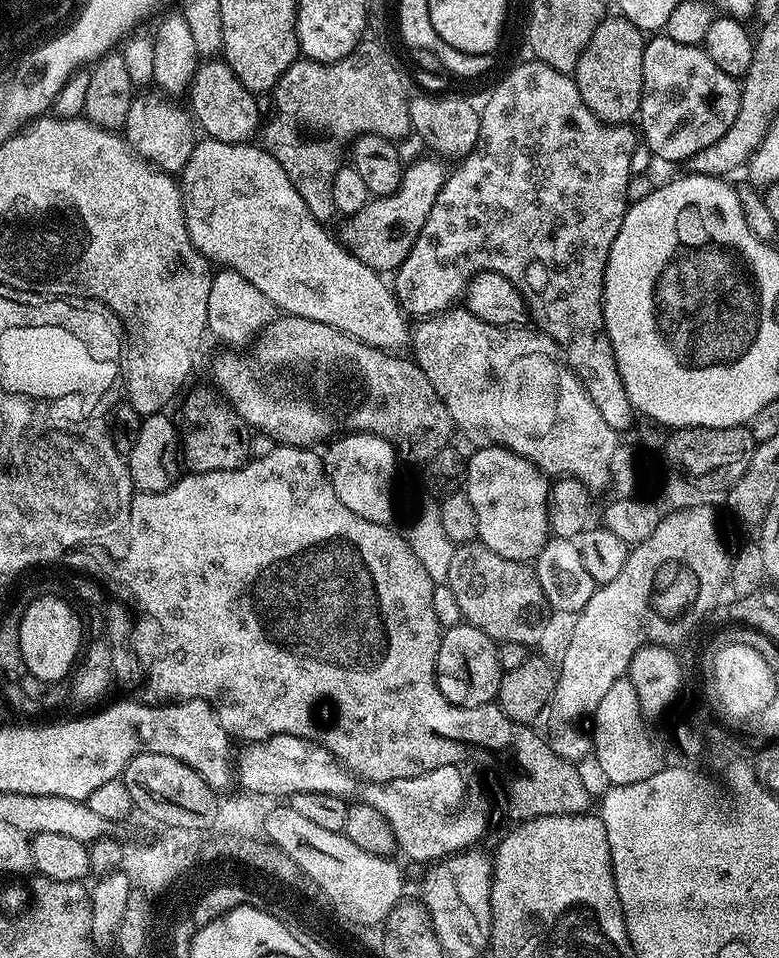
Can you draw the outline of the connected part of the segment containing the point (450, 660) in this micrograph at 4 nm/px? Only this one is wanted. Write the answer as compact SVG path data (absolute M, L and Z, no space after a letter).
M459 622L453 628L445 627L436 655L436 684L452 704L476 707L495 701L500 689L501 670L496 653L497 641L491 640L472 624Z

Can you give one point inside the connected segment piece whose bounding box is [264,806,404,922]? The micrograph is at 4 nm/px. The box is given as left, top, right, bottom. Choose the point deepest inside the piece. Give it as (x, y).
(361, 886)

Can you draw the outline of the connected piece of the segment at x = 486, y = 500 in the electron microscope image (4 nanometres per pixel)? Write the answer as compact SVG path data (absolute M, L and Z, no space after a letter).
M476 448L473 456L466 460L464 488L477 514L477 537L494 554L511 560L535 561L536 556L546 546L550 537L548 526L549 481L539 468L535 468L526 458L514 454L509 448Z

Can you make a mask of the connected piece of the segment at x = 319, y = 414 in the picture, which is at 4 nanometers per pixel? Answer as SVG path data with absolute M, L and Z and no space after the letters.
M287 314L281 315L268 326L259 344L260 346L257 348L256 354L247 361L242 358L224 358L218 361L216 364L217 385L215 384L215 387L219 389L224 399L235 408L237 414L249 426L256 429L259 433L271 436L273 440L279 442L281 445L316 446L319 440L325 439L324 441L327 441L341 430L373 432L376 436L381 436L390 441L393 448L396 449L397 453L403 459L405 456L408 460L427 462L430 458L434 458L434 454L438 454L438 450L447 448L453 443L452 432L454 436L454 425L450 418L450 410L446 410L442 398L438 398L434 386L430 386L430 378L426 378L426 374L422 374L422 370L411 359L408 359L409 361L403 360L403 355L384 352L380 348L366 346L361 340L355 340L350 334L342 334L342 330L334 330L334 326L326 326L326 322L314 322L310 318L298 318L297 316Z

